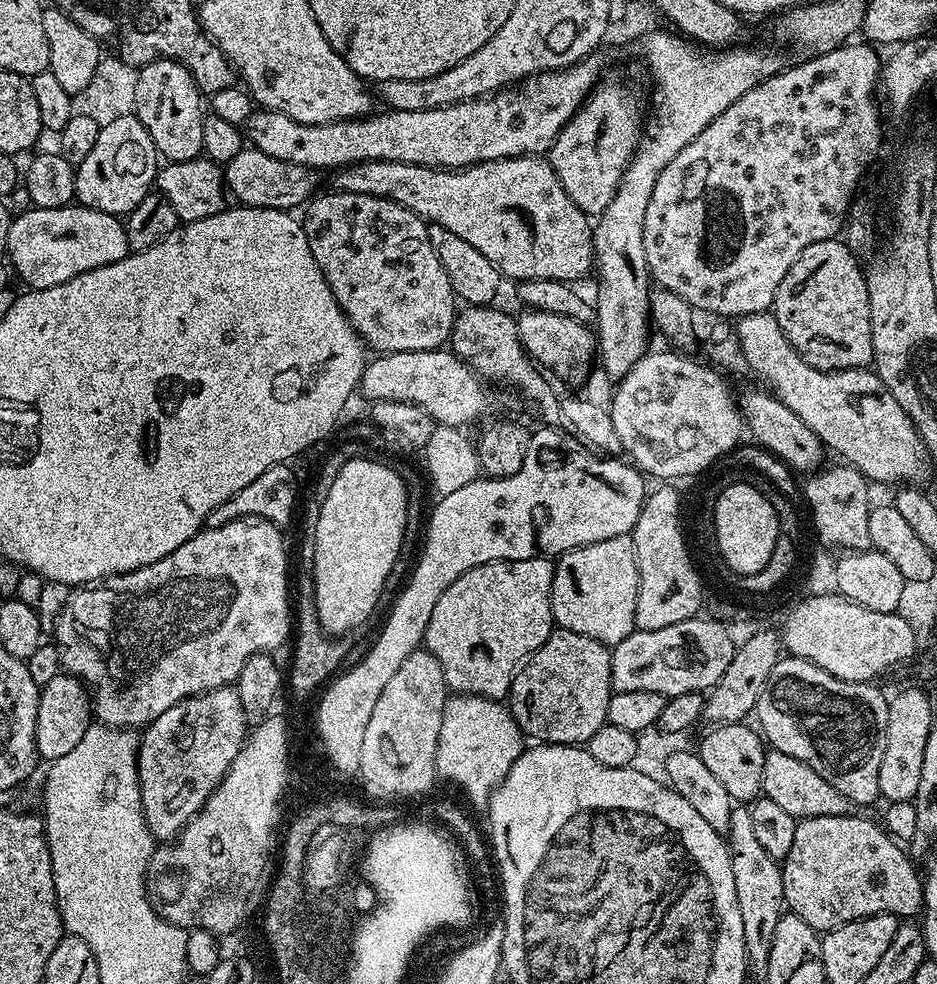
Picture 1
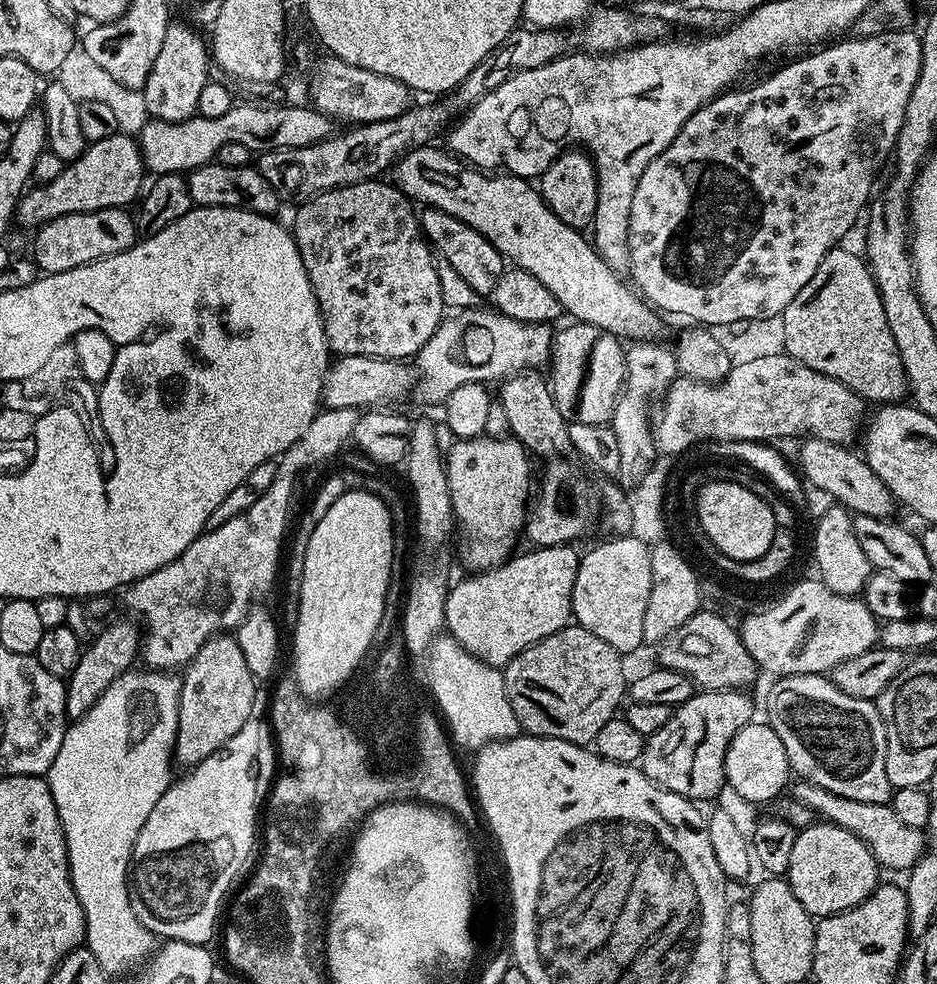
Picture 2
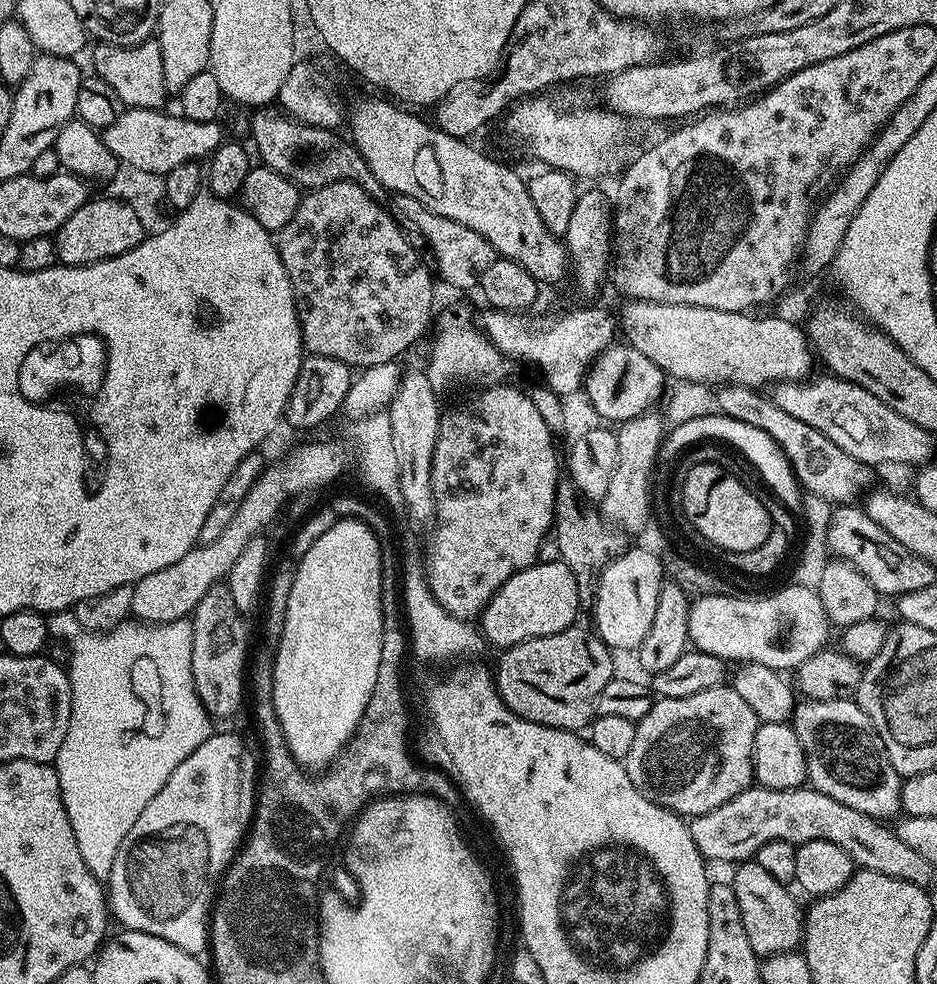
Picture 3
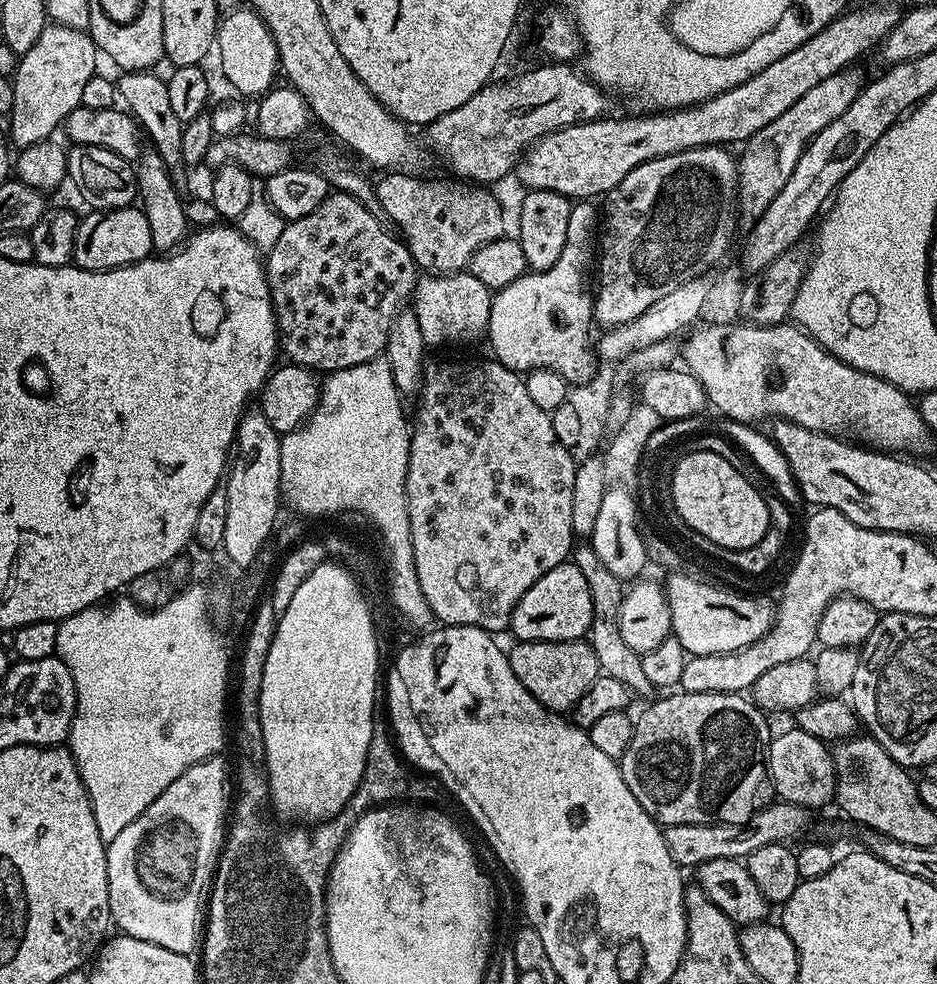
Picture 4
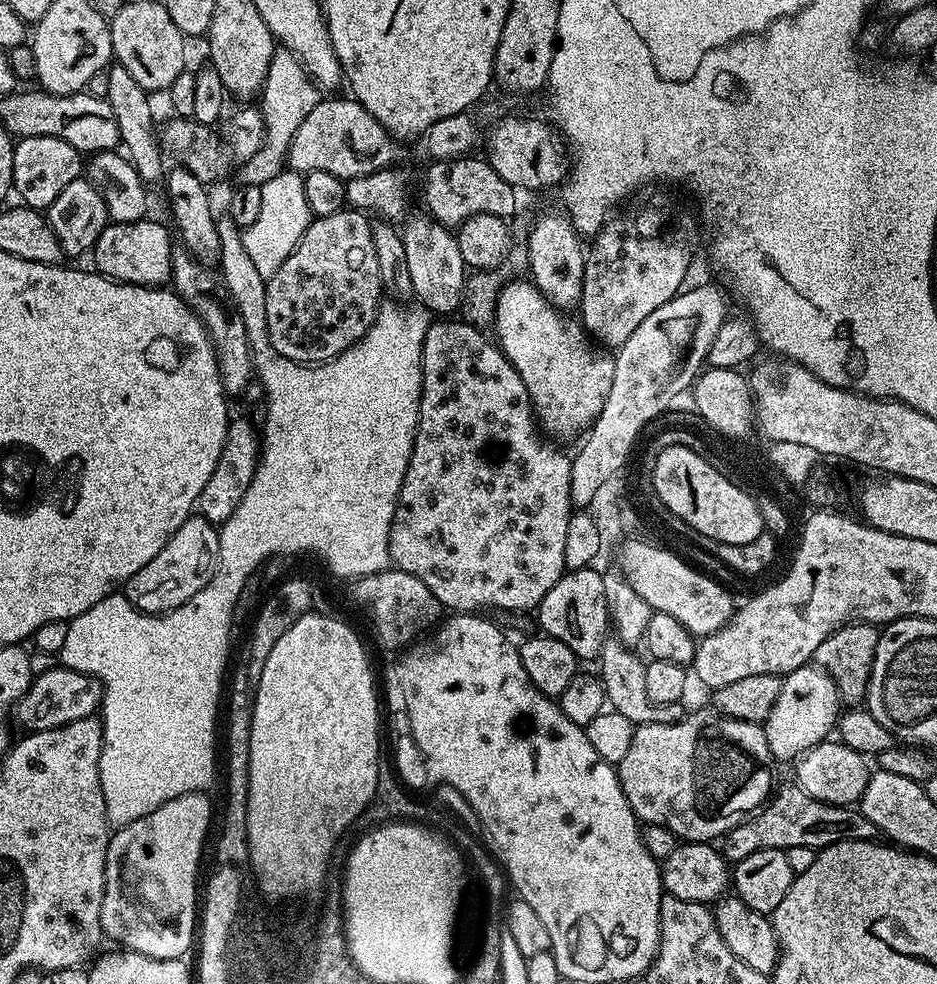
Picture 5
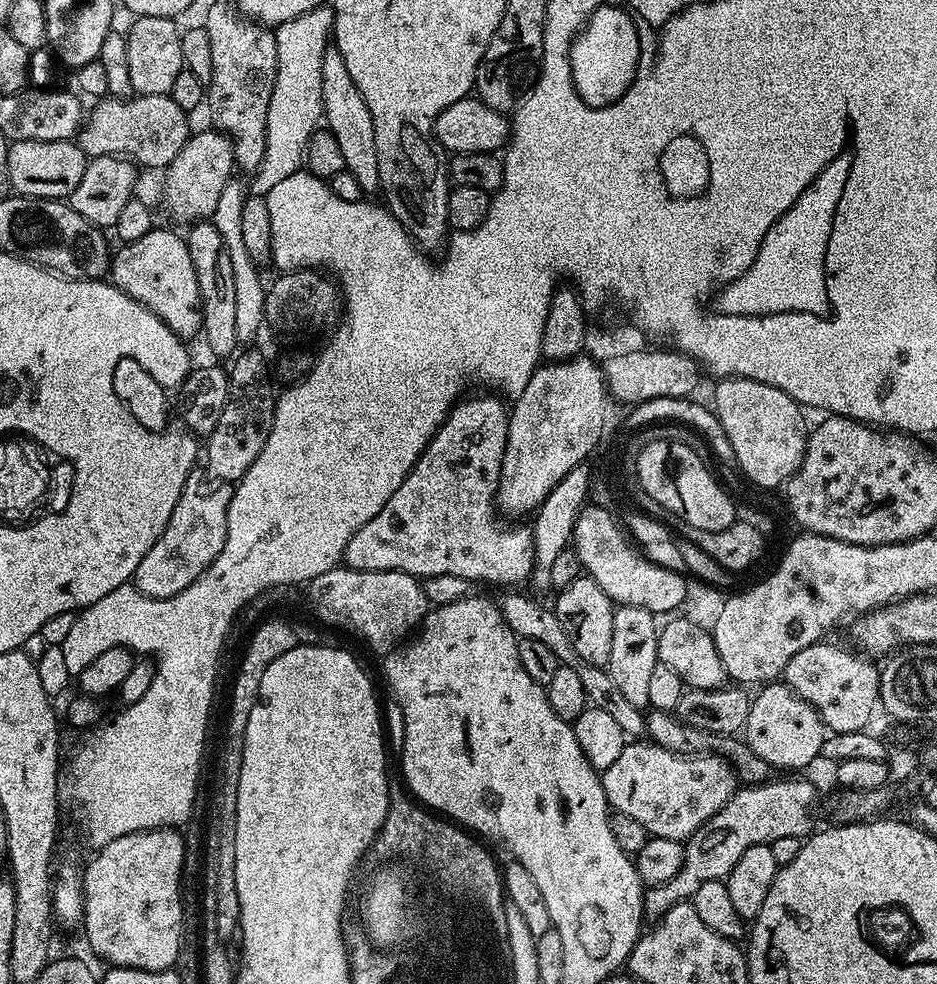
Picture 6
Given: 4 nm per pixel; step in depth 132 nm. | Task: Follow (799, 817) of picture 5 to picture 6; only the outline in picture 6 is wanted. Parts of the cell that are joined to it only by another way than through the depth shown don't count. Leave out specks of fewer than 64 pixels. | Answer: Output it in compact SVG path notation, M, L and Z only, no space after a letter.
M772 778L767 784L737 787L735 794L726 802L726 806L722 806L722 810L718 810L718 814L714 814L714 818L710 818L686 841L684 844L684 861L678 870L678 874L674 874L674 878L670 878L670 882L653 884L645 891L645 917L658 918L662 914L666 914L666 910L670 910L670 906L691 901L694 890L698 890L698 886L702 886L702 882L727 878L730 870L734 870L738 858L742 858L742 854L746 854L746 850L750 850L750 846L772 845L778 838L807 837L814 828L812 825L812 807L815 804L816 788L808 780L776 780L776 778Z

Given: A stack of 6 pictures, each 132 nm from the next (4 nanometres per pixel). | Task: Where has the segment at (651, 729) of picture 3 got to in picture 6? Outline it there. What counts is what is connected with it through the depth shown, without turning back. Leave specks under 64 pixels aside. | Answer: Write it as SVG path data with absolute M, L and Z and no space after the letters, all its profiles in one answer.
M651 742L625 743L618 759L603 769L600 781L612 812L621 812L637 820L647 830L649 837L670 838L681 842L689 840L703 824L714 818L714 814L726 806L738 787L735 770L720 756L679 756Z

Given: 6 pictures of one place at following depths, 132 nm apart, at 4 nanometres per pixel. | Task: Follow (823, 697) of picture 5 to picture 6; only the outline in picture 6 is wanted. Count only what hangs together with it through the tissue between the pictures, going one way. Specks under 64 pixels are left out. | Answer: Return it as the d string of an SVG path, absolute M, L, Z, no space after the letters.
M768 682L757 696L751 697L752 705L748 721L742 729L742 736L773 769L804 768L821 755L826 739L826 729L820 715L801 696L794 695L783 682Z

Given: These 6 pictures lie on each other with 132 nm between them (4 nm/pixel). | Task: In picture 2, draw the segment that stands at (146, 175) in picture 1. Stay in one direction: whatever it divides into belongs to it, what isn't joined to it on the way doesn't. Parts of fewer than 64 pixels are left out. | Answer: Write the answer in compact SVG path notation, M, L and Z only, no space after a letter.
M117 134L93 140L78 159L65 163L62 174L58 174L54 182L36 184L25 191L16 207L15 223L35 230L66 214L124 208L132 199L133 203L141 195L146 184L144 176L146 177L146 169L140 145L131 135Z

